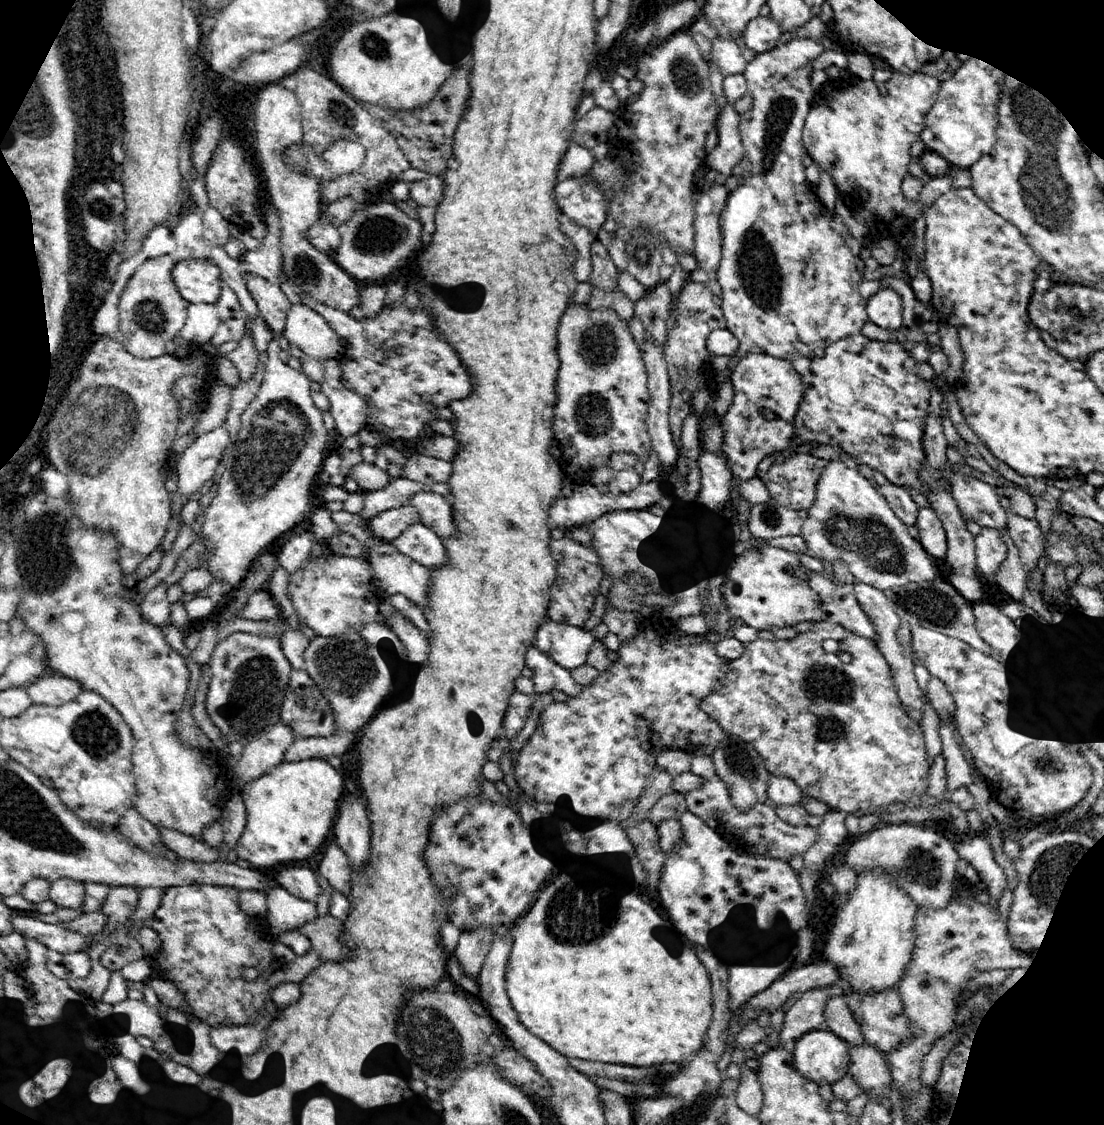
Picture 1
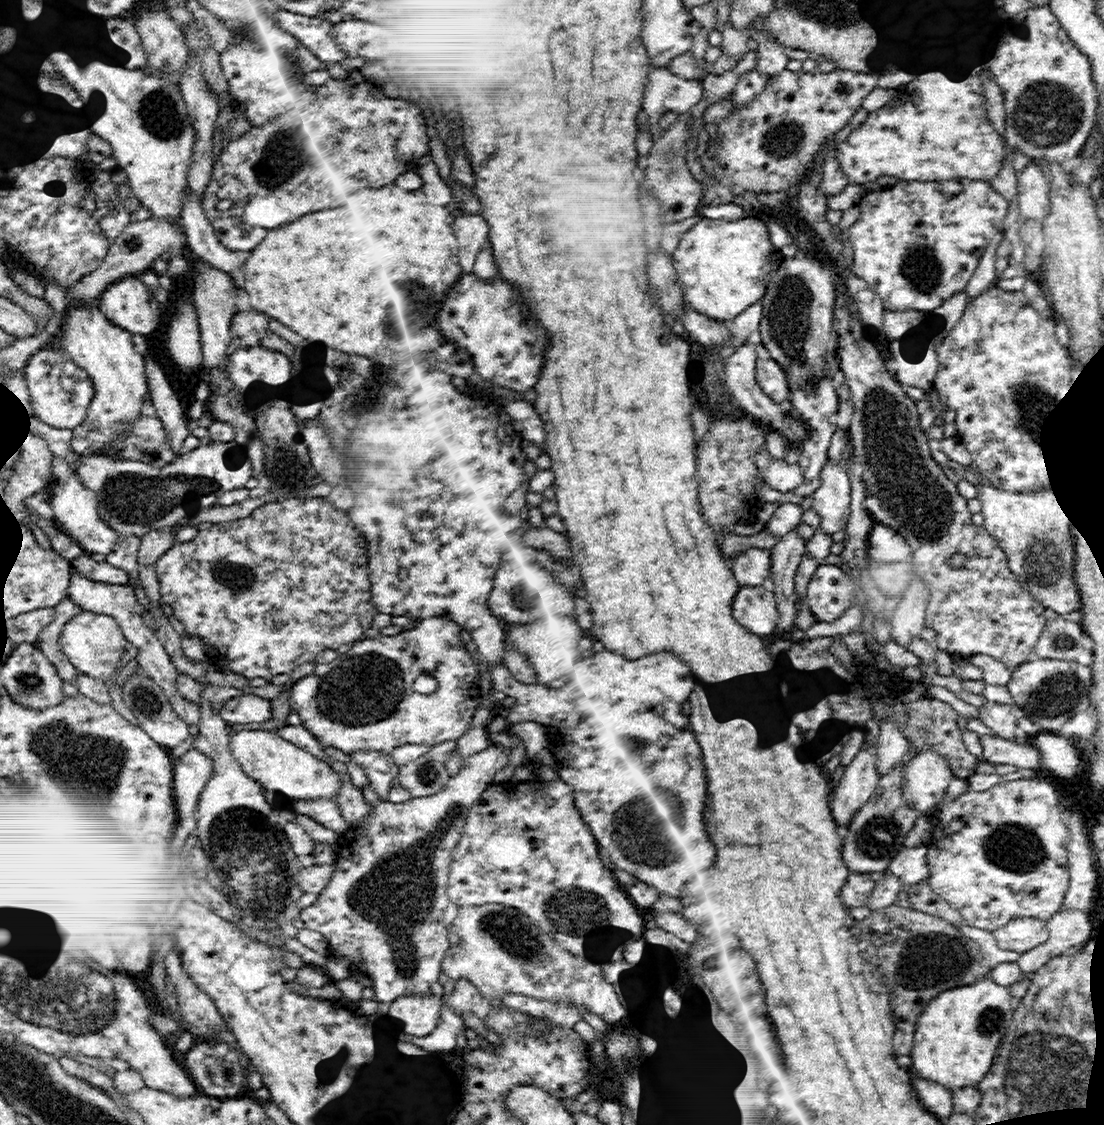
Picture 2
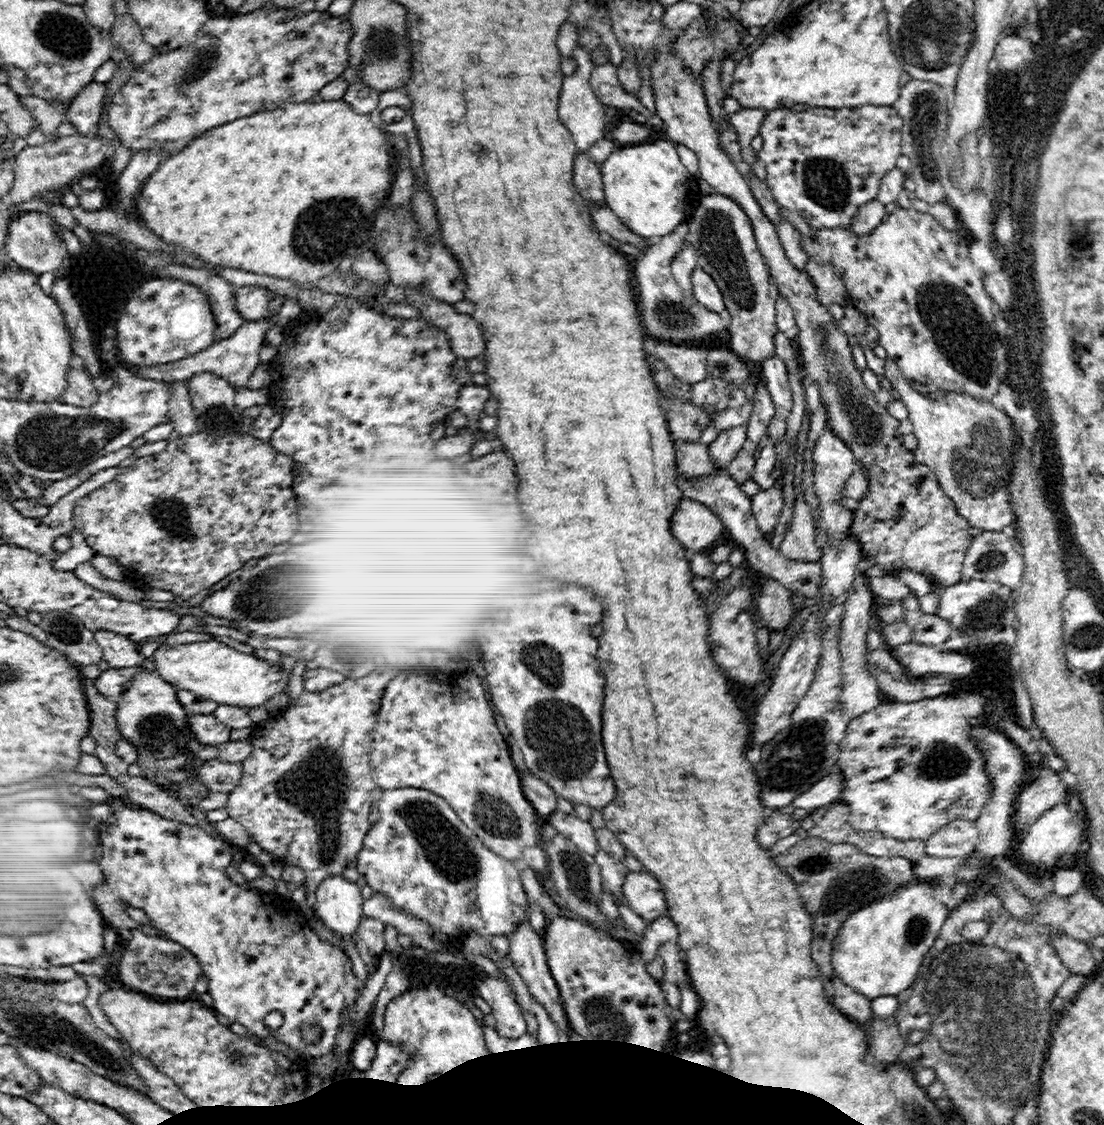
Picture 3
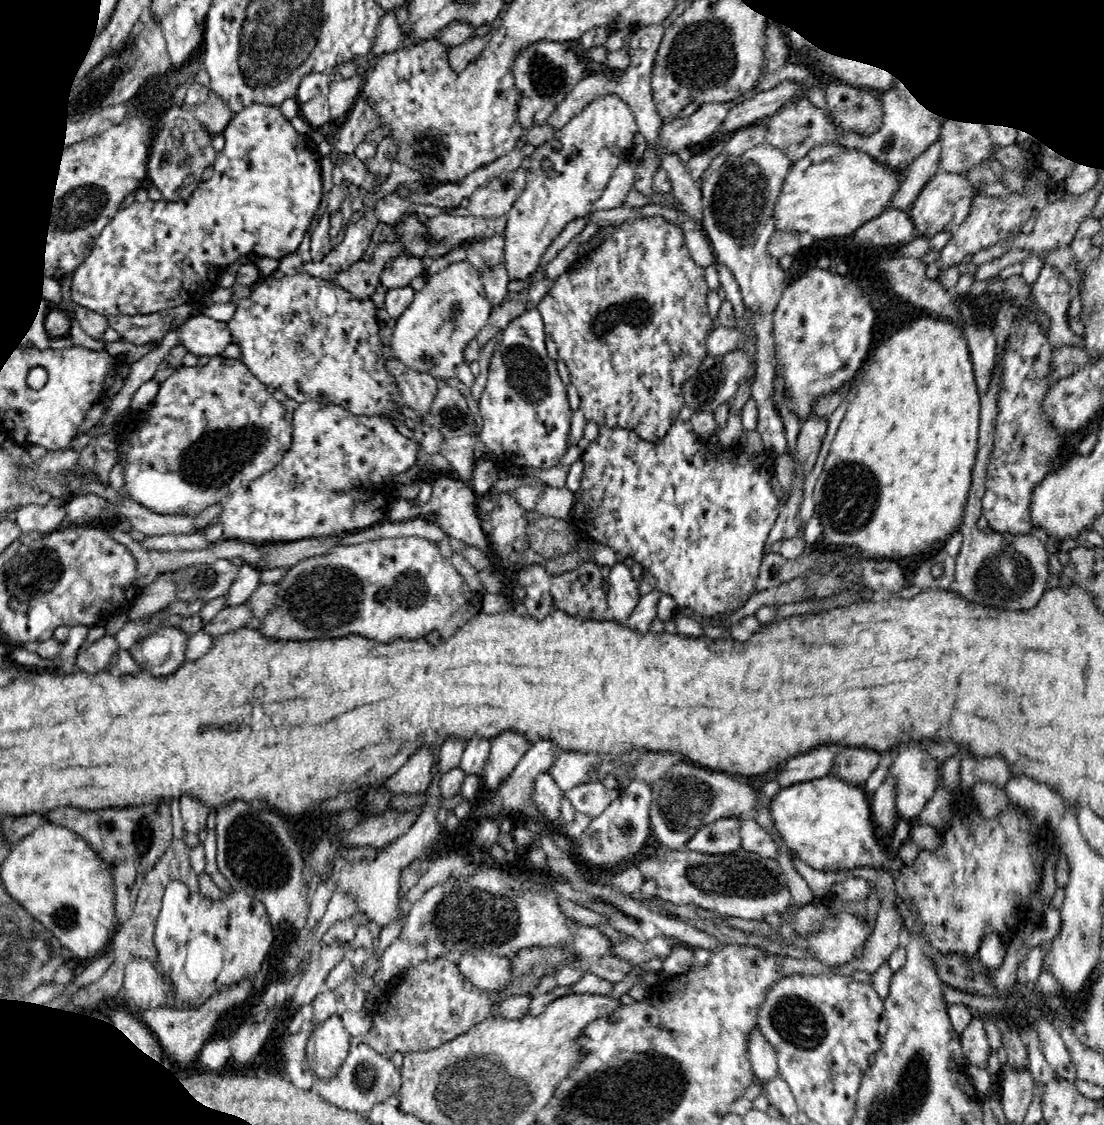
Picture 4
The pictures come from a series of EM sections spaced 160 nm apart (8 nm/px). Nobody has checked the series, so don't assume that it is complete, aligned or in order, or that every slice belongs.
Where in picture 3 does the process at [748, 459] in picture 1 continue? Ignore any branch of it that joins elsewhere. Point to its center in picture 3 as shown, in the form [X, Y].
[439, 729]

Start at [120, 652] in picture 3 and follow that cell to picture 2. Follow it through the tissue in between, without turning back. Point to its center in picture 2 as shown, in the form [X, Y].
[119, 600]

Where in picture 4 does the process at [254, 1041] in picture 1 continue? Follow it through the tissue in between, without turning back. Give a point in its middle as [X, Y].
[1077, 949]

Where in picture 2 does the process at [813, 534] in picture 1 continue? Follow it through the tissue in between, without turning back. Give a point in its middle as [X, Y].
[277, 765]

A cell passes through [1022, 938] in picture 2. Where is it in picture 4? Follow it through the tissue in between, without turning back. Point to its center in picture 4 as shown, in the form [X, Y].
[141, 983]

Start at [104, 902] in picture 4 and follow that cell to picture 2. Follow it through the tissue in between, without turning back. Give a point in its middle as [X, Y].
[959, 1035]

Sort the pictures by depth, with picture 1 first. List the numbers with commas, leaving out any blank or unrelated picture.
1, 4, 3, 2

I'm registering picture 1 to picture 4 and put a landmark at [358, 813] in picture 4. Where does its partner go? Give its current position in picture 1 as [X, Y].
[385, 342]

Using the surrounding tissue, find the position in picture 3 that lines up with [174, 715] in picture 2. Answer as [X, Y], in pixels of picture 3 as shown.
[88, 632]

